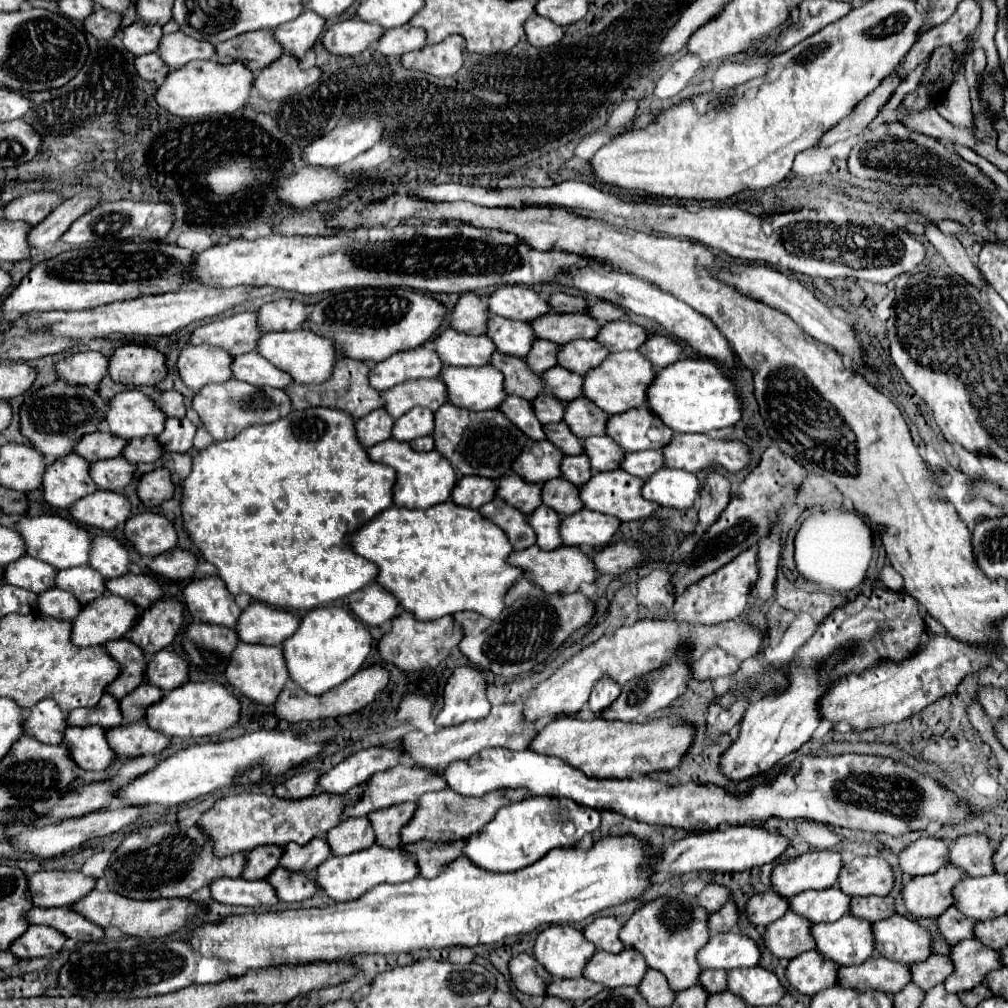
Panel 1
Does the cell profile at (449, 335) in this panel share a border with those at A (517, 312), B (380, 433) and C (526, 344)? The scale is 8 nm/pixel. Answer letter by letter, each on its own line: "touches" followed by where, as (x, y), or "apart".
A: apart
B: apart
C: touches (492, 340)

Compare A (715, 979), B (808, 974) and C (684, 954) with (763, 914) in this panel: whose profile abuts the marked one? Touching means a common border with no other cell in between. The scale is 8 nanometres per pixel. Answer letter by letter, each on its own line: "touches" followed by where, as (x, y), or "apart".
A: apart
B: apart
C: apart

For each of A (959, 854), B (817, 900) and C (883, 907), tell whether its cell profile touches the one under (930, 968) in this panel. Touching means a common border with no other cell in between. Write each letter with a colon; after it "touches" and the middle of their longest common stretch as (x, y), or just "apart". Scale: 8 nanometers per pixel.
A: apart
B: apart
C: apart

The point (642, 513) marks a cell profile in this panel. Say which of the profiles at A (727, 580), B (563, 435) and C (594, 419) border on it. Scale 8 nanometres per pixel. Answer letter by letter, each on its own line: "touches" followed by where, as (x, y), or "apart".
A: apart
B: apart
C: apart

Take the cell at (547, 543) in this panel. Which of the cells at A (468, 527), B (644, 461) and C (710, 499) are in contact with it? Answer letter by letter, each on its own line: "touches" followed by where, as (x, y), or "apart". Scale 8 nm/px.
A: apart
B: apart
C: apart

